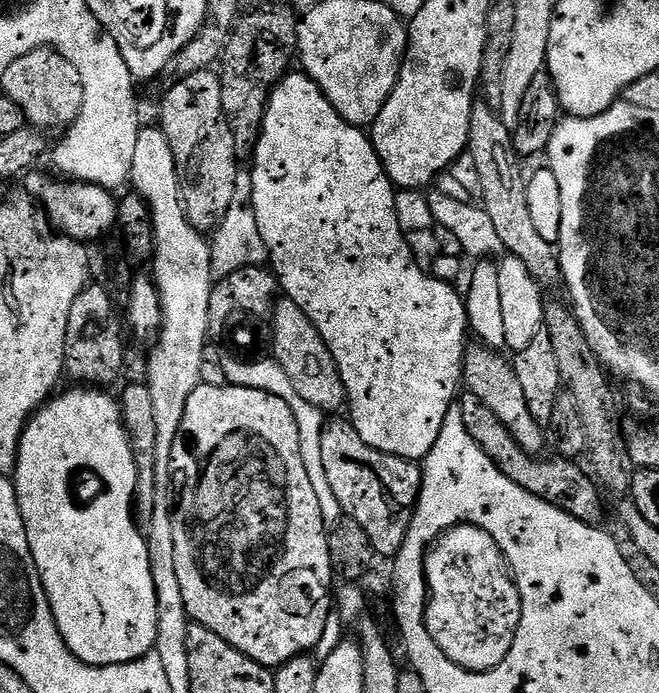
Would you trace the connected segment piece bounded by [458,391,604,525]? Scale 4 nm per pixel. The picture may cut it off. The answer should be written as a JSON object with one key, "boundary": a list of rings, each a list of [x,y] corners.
{"boundary":[[[465,391],[459,397],[458,406],[464,415],[466,430],[470,434],[470,438],[474,438],[474,442],[478,442],[481,450],[490,457],[494,466],[498,466],[498,470],[502,474],[506,474],[506,478],[510,478],[510,482],[522,486],[522,490],[530,490],[530,494],[558,506],[563,512],[582,522],[594,525],[601,523],[600,519],[604,516],[604,504],[600,501],[601,489],[587,471],[584,473],[576,465],[579,463],[568,458],[540,460],[544,458],[522,450],[522,446],[518,446],[518,442],[510,434],[510,430],[506,430],[506,426],[502,426],[502,422],[498,422],[498,418],[494,418],[494,410],[487,408],[472,392]]]}

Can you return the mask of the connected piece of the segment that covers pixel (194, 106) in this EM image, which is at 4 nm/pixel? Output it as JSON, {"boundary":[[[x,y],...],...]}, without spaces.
{"boundary":[[[209,70],[179,77],[175,82],[177,84],[165,94],[160,104],[158,126],[163,129],[170,148],[174,150],[180,193],[184,196],[188,220],[198,231],[208,234],[220,225],[236,200],[236,143],[222,110],[219,75]]]}

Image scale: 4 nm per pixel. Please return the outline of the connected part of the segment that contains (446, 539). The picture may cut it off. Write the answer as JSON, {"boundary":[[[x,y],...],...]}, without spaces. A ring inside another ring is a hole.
{"boundary":[[[460,524],[456,528],[450,528],[429,548],[428,555],[424,558],[424,579],[428,585],[428,605],[424,621],[428,627],[430,638],[434,638],[438,650],[442,650],[442,654],[446,654],[446,658],[450,658],[450,662],[471,672],[489,672],[494,666],[501,664],[506,658],[506,654],[510,654],[510,646],[514,646],[514,638],[522,618],[522,602],[520,601],[520,591],[516,589],[516,581],[498,542],[494,542],[494,538],[490,538],[490,534],[486,534],[486,530],[475,528],[472,524]]]}

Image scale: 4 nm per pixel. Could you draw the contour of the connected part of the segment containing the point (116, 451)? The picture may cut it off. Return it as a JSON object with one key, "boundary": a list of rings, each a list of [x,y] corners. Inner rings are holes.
{"boundary":[[[72,386],[69,392],[61,391],[53,395],[48,403],[29,420],[28,425],[24,427],[24,433],[18,446],[18,458],[16,459],[16,471],[14,473],[14,483],[16,485],[16,497],[18,498],[18,510],[22,514],[22,522],[26,526],[26,542],[30,542],[30,554],[34,554],[34,566],[38,566],[38,574],[42,578],[42,586],[46,590],[46,598],[52,607],[54,618],[58,622],[58,630],[66,642],[66,646],[74,653],[78,659],[87,664],[128,664],[131,660],[137,660],[143,656],[149,655],[156,647],[158,638],[158,594],[154,590],[154,574],[150,572],[150,554],[148,553],[147,539],[142,538],[142,533],[136,529],[134,523],[134,497],[136,494],[136,459],[132,453],[132,443],[128,437],[128,431],[124,429],[124,419],[120,413],[120,401],[115,395],[111,396],[111,391],[101,390],[96,386]]]}

